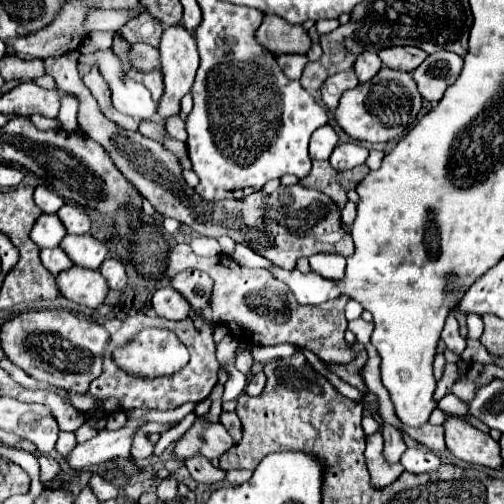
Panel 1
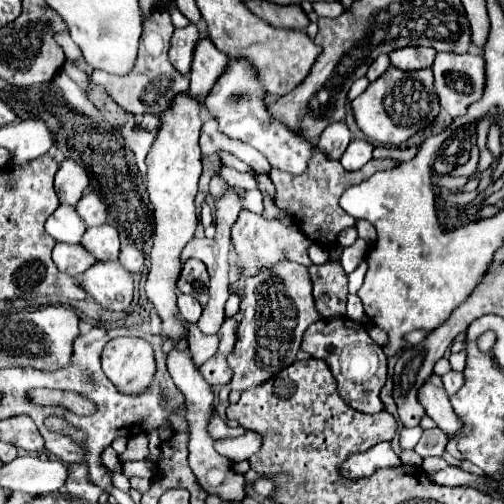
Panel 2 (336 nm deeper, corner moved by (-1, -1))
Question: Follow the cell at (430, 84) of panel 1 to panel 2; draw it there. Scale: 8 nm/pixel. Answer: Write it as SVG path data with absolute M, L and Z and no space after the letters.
M436 53L432 71L436 79L436 93L440 97L442 109L446 109L452 117L466 115L466 107L470 103L476 103L476 99L482 99L482 91L486 87L486 69L484 69L484 57L478 53Z

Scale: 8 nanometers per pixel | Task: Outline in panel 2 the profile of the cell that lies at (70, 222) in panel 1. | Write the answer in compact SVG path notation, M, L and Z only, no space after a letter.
M86 193L78 205L76 205L76 211L78 215L86 221L88 227L94 227L94 225L104 225L106 223L106 205L104 201L96 195L96 193Z

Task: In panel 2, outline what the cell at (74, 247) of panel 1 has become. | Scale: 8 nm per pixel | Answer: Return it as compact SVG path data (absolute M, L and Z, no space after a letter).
M112 225L88 227L82 241L80 241L98 261L114 261L118 259L120 241L118 231Z

